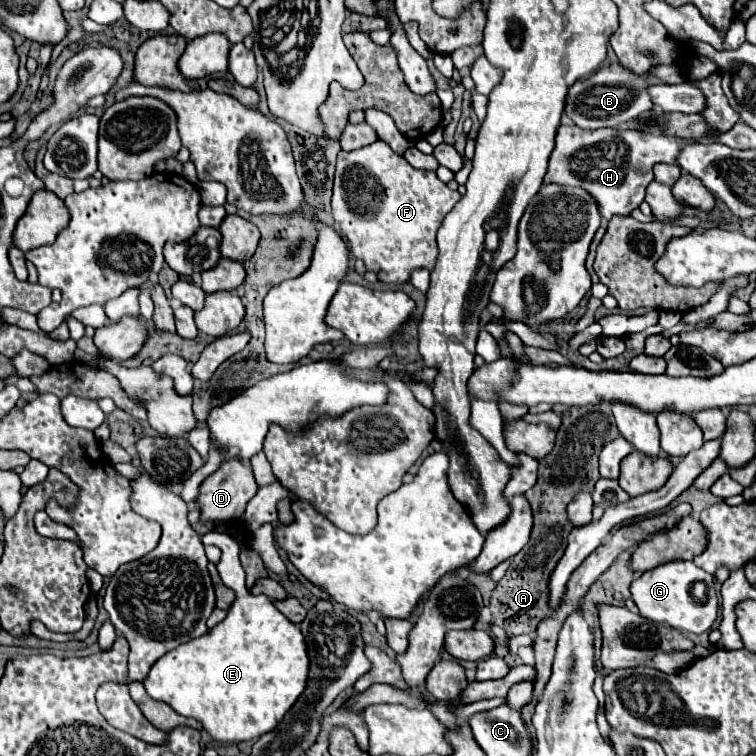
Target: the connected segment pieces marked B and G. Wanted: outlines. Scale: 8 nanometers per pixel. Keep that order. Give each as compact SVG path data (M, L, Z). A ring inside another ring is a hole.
M622 65L602 67L598 73L576 81L570 87L566 97L566 115L580 127L580 129L600 129L600 127L632 127L632 123L652 107L652 101L646 93L648 79L646 75L636 75Z
M670 561L656 569L644 571L636 577L630 585L630 593L634 603L640 609L640 615L654 621L654 623L668 623L674 629L690 631L690 633L704 633L712 627L718 613L718 597L714 591L714 575L702 571L692 561ZM696 581L706 583L706 601L698 601L692 595L692 585Z

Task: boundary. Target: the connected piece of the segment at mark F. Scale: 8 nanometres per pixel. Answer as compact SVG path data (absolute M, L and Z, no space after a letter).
M376 141L356 151L340 151L334 177L332 195L332 215L346 237L354 257L362 259L366 269L376 273L382 283L400 285L408 283L416 269L434 269L436 263L436 231L440 229L444 217L452 211L452 205L460 201L460 193L448 189L436 175L436 171L414 169L402 155L396 155L384 141Z

